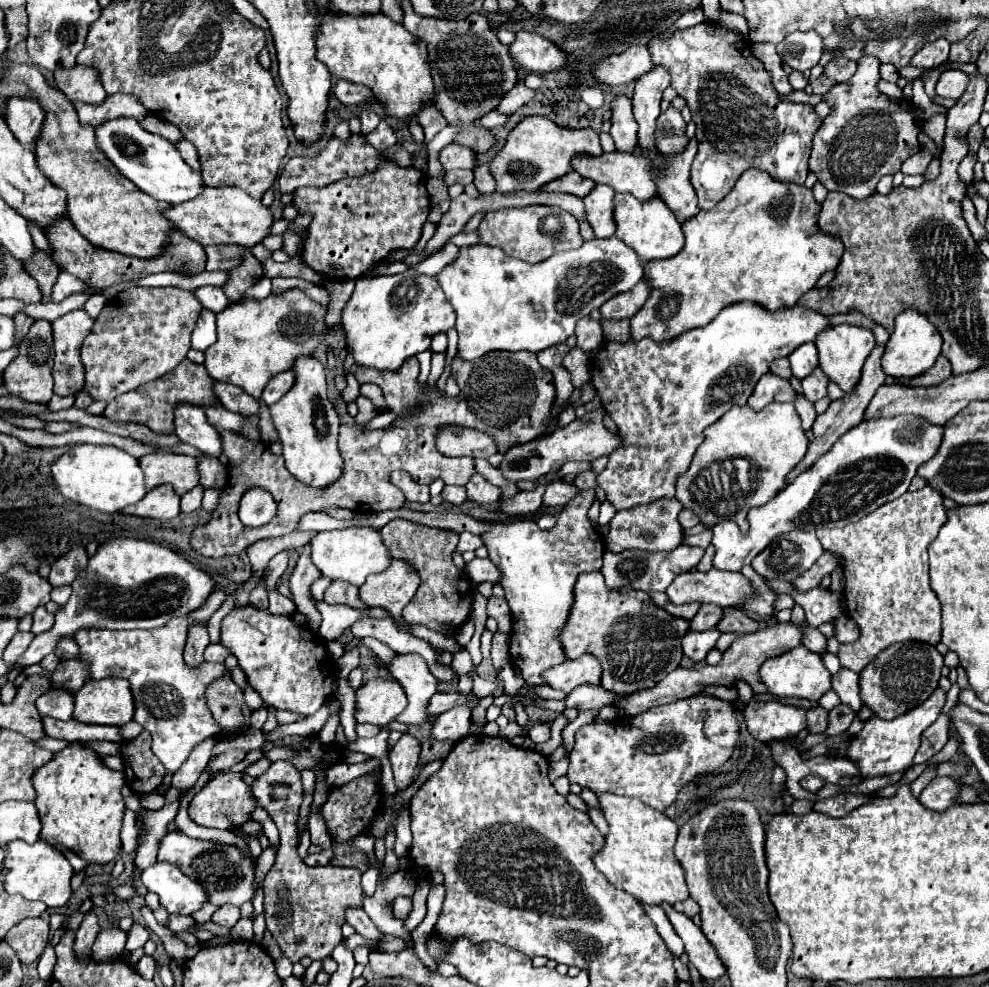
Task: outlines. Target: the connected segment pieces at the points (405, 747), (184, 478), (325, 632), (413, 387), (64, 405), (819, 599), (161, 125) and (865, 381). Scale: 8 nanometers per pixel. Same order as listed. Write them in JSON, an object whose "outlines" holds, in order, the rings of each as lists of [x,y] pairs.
{"outlines":[[[[404,733],[400,737],[400,741],[392,747],[388,759],[394,769],[394,779],[396,779],[398,791],[402,791],[410,785],[412,773],[420,761],[420,749],[422,749],[420,741],[416,737],[412,737],[410,733]]],[[[152,453],[140,459],[140,467],[146,475],[148,491],[170,483],[178,495],[188,493],[200,483],[198,461],[194,457],[174,455],[174,453]]],[[[312,597],[312,603],[316,605],[316,609],[322,615],[320,637],[324,641],[336,641],[344,633],[344,629],[348,629],[352,625],[352,621],[356,621],[360,615],[388,617],[388,611],[382,607],[372,607],[368,611],[356,611],[352,607],[346,607],[346,605],[328,605],[324,601],[316,601],[314,597]]],[[[412,357],[406,359],[396,371],[376,371],[372,367],[358,367],[354,371],[354,377],[358,379],[358,383],[376,383],[386,397],[388,409],[392,409],[392,413],[404,415],[406,405],[412,405],[418,395],[422,395],[418,387],[418,371],[420,363],[416,357]]],[[[76,393],[69,395],[67,397],[60,397],[56,394],[52,396],[50,401],[47,403],[47,406],[52,411],[59,411],[62,409],[68,409],[74,405]]],[[[766,579],[769,587],[777,594],[790,594],[798,605],[806,611],[810,627],[818,627],[836,619],[842,613],[842,595],[824,587],[800,593],[792,584],[782,579]]],[[[146,115],[146,119],[142,119],[140,125],[144,125],[150,133],[168,139],[170,143],[178,143],[182,139],[182,133],[180,133],[180,129],[176,125],[164,121],[164,119],[156,117],[156,115]]],[[[876,345],[876,347],[872,349],[872,353],[870,353],[872,359],[868,359],[868,361],[864,363],[862,379],[860,379],[856,391],[854,391],[854,393],[846,393],[846,397],[840,399],[840,401],[832,401],[830,407],[828,407],[828,411],[816,417],[816,423],[814,423],[814,427],[812,427],[814,441],[810,443],[810,447],[808,447],[804,459],[800,461],[800,467],[796,467],[796,471],[792,471],[792,475],[788,475],[788,483],[792,483],[792,479],[796,479],[796,475],[800,475],[800,471],[806,471],[808,467],[812,467],[812,463],[814,463],[816,459],[820,459],[820,455],[824,455],[824,451],[828,451],[828,447],[832,447],[832,443],[836,443],[836,439],[838,439],[840,435],[844,435],[844,431],[856,427],[856,423],[862,423],[864,407],[868,407],[868,403],[870,403],[872,395],[876,393],[876,389],[886,381],[886,375],[884,375],[884,371],[882,371],[882,367],[880,367],[882,353],[884,353],[884,345]]]]}

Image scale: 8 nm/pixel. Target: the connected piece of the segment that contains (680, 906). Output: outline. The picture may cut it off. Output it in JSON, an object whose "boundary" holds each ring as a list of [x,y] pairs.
{"boundary":[[[686,899],[686,901],[680,901],[680,903],[676,903],[676,905],[674,905],[674,909],[676,909],[678,913],[684,913],[684,915],[688,915],[690,919],[692,919],[694,915],[698,915],[698,913],[700,913],[700,907],[698,907],[698,903],[696,903],[696,901],[692,901],[692,899]]]}

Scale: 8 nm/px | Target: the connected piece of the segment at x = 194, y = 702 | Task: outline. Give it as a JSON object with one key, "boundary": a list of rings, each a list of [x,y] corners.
{"boundary":[[[214,591],[208,599],[208,603],[204,603],[200,609],[196,609],[194,613],[180,617],[180,619],[172,619],[168,625],[160,627],[160,629],[152,629],[152,631],[108,631],[108,629],[80,629],[76,631],[74,641],[80,647],[78,659],[82,659],[84,663],[90,665],[90,679],[100,679],[100,677],[122,677],[130,683],[130,691],[134,697],[134,721],[138,721],[146,731],[150,731],[152,735],[152,751],[154,755],[162,761],[162,765],[166,767],[166,771],[176,771],[190,755],[190,751],[204,741],[206,737],[216,737],[220,735],[220,727],[216,725],[216,721],[212,719],[212,713],[208,711],[206,699],[204,699],[204,691],[209,683],[214,679],[221,677],[227,668],[224,663],[212,663],[205,661],[199,667],[188,667],[183,658],[184,647],[186,643],[186,635],[188,635],[188,623],[198,621],[198,623],[208,623],[208,619],[212,617],[212,613],[216,613],[220,609],[220,605],[224,603],[226,593],[222,591]]]}

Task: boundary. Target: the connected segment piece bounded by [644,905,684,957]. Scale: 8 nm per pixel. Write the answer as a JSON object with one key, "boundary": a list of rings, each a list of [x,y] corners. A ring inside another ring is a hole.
{"boundary":[[[644,905],[644,911],[646,911],[646,915],[654,921],[654,925],[656,925],[656,929],[658,929],[660,937],[662,937],[664,943],[666,943],[666,947],[668,947],[676,957],[680,957],[680,955],[684,953],[684,945],[682,945],[682,941],[678,939],[676,931],[674,931],[674,927],[672,927],[668,915],[662,911],[662,907]]]}

